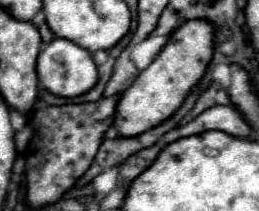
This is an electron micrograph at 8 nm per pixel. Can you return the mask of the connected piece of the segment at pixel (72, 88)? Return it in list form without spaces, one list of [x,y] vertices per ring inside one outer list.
[[[54,38],[50,44],[44,46],[44,50],[38,56],[36,72],[38,72],[38,80],[46,90],[64,98],[80,96],[98,82],[98,70],[92,60],[92,54],[66,38]]]

